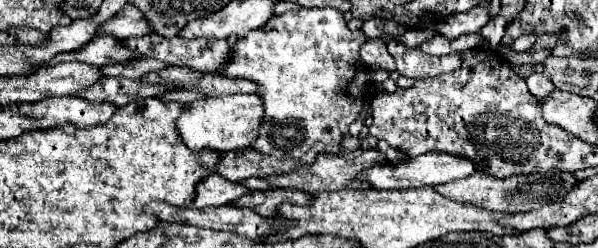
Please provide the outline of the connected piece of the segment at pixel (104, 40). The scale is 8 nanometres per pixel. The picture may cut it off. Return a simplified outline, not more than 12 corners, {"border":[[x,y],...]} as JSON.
{"border":[[97,36],[51,64],[79,60],[101,68],[133,60],[117,38]]}

